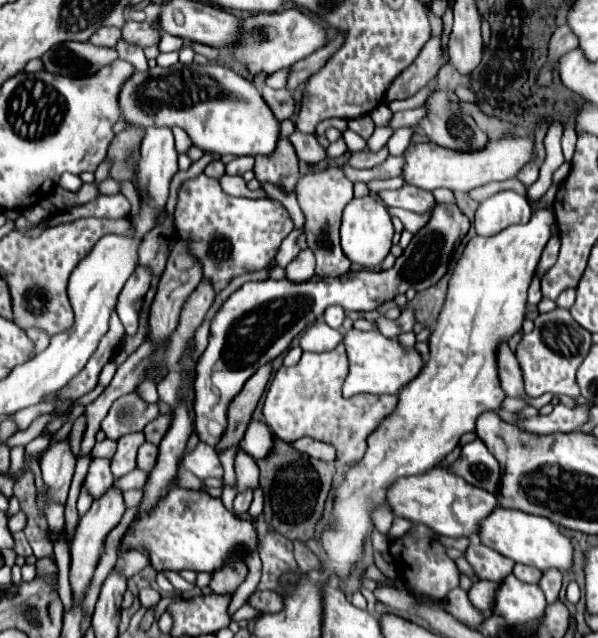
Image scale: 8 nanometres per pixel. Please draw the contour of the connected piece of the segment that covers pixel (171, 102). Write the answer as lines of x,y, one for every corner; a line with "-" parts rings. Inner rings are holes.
176,64
170,68
162,68
156,66
152,68
148,74
146,72
134,72
132,78
122,86
120,92
120,108
122,108
122,116
126,116
126,120
134,120
134,126
150,126
150,124
166,124
168,128
172,126
180,126
190,140
194,142
194,146
206,150
206,152
216,152
216,154
232,154
232,156
268,156
276,150
278,138
280,138
280,120
274,116
272,108
264,102
262,94
258,90
254,90
254,84
246,78
242,78
240,74
232,72
226,66
220,64
-
214,80
220,86
228,86
230,96
228,98
214,98
210,92
210,84
206,86
206,82

